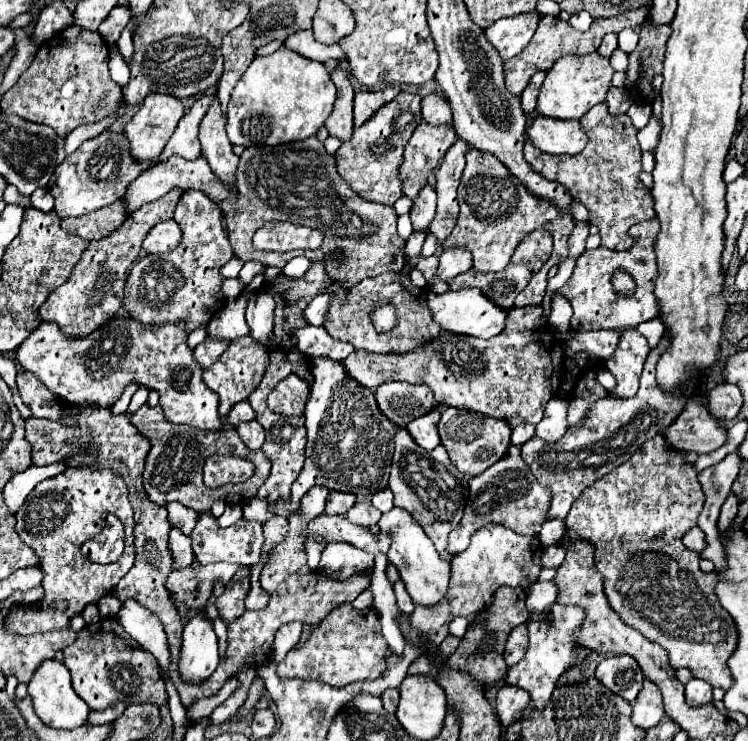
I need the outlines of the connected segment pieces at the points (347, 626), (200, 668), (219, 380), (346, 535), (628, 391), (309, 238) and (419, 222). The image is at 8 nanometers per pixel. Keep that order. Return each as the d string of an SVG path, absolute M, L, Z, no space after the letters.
M342 605L312 629L310 639L302 647L288 651L286 659L278 663L278 675L282 679L316 679L330 687L346 687L354 681L378 679L386 669L388 655L390 649L382 637L378 613L374 609L356 611L352 605Z
M196 613L182 633L178 673L182 681L190 685L200 685L208 681L218 667L218 639L212 621Z
M242 337L242 339L234 339L230 347L222 353L222 357L214 365L210 365L210 369L204 369L204 383L220 395L222 421L236 403L248 399L248 395L258 387L258 381L262 381L262 373L266 373L268 363L270 359L266 349L262 349L262 345L254 345L250 337Z
M326 513L314 517L310 523L308 523L308 533L312 535L322 535L328 543L330 541L344 541L344 543L350 543L362 551L368 551L368 553L388 553L388 547L390 547L390 535L388 533L378 533L378 535L372 535L368 529L362 529L354 523L350 523L344 515L336 515L336 517L330 517Z
M636 329L624 331L620 335L614 357L608 357L604 361L604 367L616 379L616 387L608 391L610 395L616 395L620 399L628 399L636 395L638 379L642 375L642 367L644 367L648 353L650 353L648 341Z
M268 221L254 235L254 247L264 251L294 251L318 249L322 245L322 231L308 229L296 223Z
M424 185L418 193L418 197L414 199L412 209L410 209L414 229L426 231L430 221L434 219L434 209L436 209L436 191L434 191L434 187Z

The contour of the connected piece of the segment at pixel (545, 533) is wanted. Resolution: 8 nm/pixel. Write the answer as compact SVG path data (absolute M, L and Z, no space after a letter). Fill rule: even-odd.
M546 521L546 523L542 525L542 531L540 531L540 543L542 543L544 547L548 547L548 545L560 541L564 529L566 529L566 527L564 527L564 521Z

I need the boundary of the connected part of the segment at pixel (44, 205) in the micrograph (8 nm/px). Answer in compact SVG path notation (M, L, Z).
M36 189L32 193L32 207L40 211L52 211L54 209L54 197L48 195L46 189Z

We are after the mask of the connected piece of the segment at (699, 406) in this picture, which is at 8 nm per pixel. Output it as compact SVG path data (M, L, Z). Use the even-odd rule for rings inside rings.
M700 391L690 397L686 409L664 431L668 449L680 453L710 453L726 443L726 429L722 429L710 415L704 395Z

